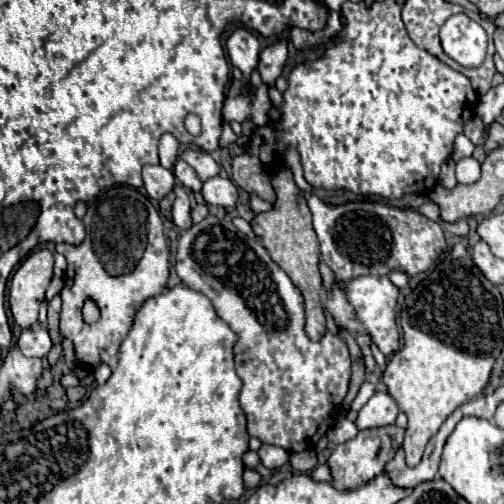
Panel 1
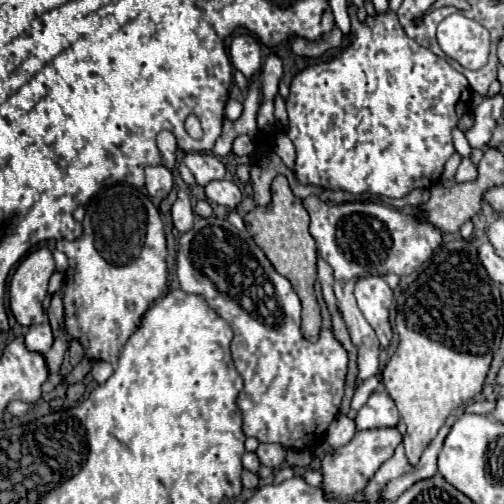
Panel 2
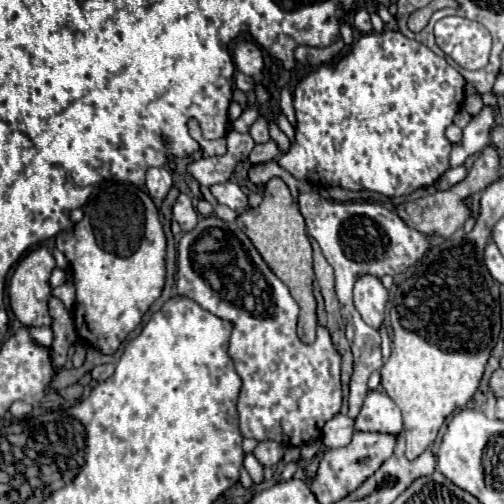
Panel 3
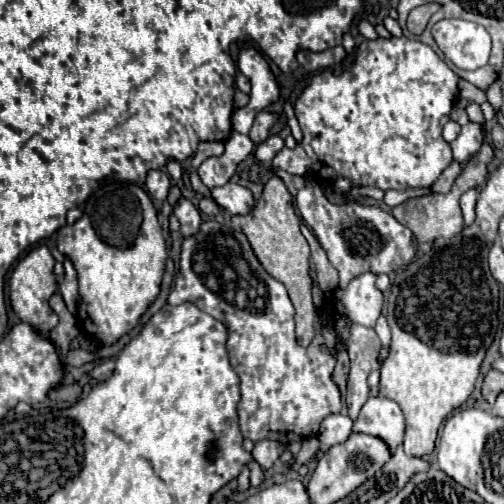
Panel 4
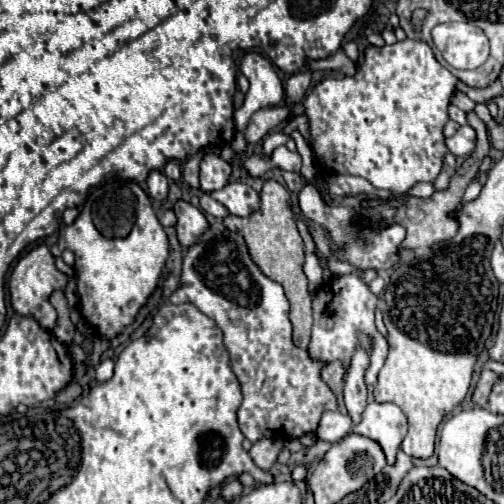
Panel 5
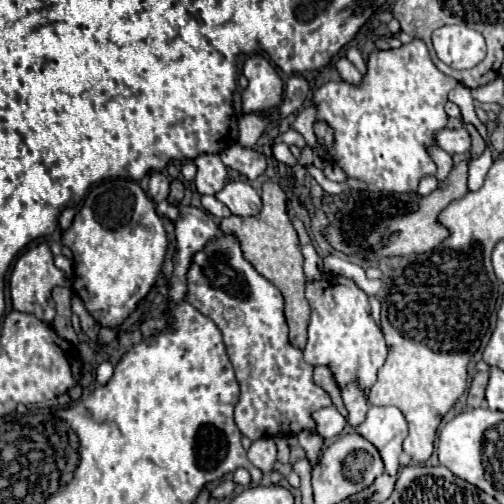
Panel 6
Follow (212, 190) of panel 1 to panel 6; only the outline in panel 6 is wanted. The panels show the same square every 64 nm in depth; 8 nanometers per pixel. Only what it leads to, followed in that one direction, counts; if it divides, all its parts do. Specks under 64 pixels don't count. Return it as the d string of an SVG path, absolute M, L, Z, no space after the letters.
M228 182L216 194L216 198L222 204L226 204L232 214L242 216L242 218L256 216L256 212L260 212L260 208L262 208L260 194L246 182Z

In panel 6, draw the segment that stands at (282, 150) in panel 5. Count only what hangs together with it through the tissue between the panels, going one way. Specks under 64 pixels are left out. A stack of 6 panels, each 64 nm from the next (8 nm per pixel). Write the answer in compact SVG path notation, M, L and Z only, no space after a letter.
M276 144L276 146L272 148L272 154L274 154L274 160L276 160L276 162L286 164L288 168L294 168L294 166L298 164L296 156L288 150L288 146L286 146L286 144Z

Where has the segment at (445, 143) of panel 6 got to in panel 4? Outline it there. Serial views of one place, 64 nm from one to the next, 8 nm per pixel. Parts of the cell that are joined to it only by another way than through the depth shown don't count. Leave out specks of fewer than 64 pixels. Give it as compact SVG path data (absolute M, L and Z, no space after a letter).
M476 122L462 126L462 132L458 134L458 138L450 142L456 162L466 162L472 154L480 150L482 144L484 144L484 130L482 130L482 124L476 124Z

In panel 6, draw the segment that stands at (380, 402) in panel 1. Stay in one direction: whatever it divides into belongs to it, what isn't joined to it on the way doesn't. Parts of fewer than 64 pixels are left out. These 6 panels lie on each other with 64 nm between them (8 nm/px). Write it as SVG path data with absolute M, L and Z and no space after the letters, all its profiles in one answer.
M370 406L366 420L356 428L356 432L378 448L386 472L396 474L402 442L408 436L404 414L396 406Z

